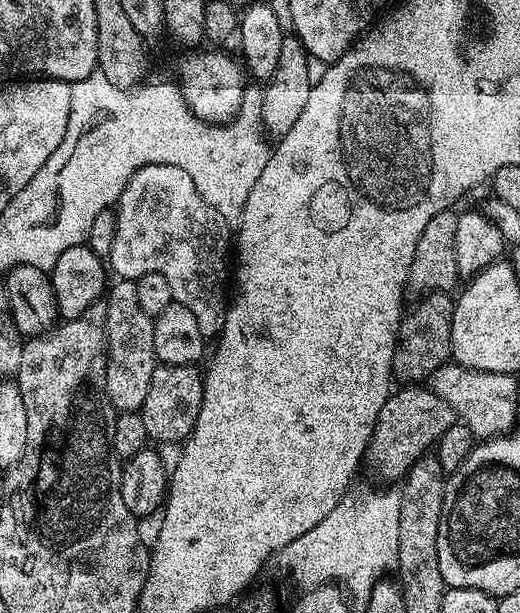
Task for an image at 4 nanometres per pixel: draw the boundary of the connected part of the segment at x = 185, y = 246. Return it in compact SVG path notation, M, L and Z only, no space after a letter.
M146 165L135 171L114 204L114 214L114 245L106 256L111 270L116 270L119 278L133 281L146 273L162 273L170 285L173 300L194 313L194 321L198 321L205 340L215 340L224 327L226 296L230 291L230 256L234 251L234 231L226 217L204 200L190 173L178 169L178 165Z

